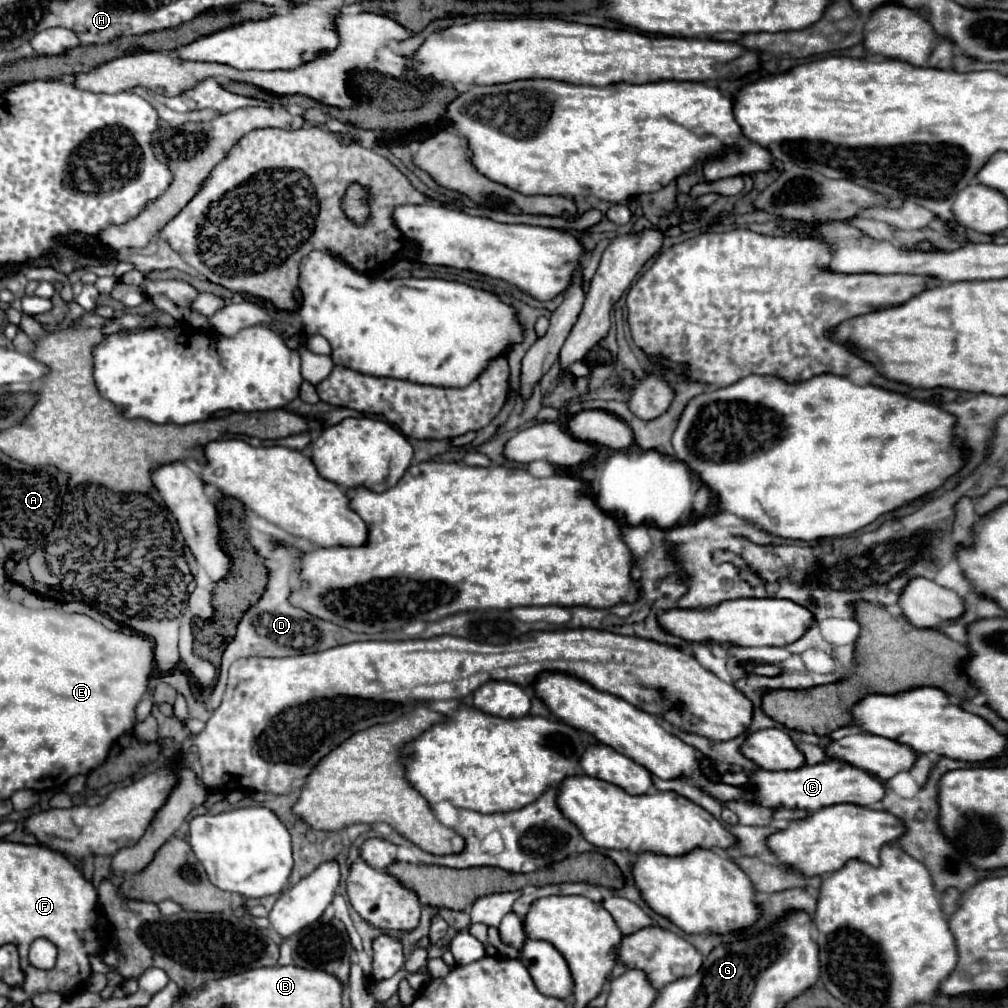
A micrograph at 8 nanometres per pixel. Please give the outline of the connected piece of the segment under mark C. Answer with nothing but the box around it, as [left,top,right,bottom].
[750,760,884,812]

